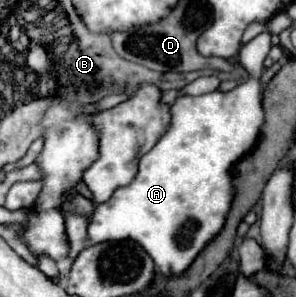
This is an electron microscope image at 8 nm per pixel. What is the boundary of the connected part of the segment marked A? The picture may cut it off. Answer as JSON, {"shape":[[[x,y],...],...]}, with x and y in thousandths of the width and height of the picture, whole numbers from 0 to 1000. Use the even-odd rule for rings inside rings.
{"shape":[[[909,111],[868,118],[855,138],[807,165],[807,205],[841,246],[841,266],[807,293],[747,313],[720,306],[699,320],[645,327],[618,320],[578,360],[578,428],[530,475],[530,488],[470,535],[470,582],[443,623],[402,630],[361,684],[341,684],[314,744],[301,751],[301,805],[314,818],[348,818],[368,805],[443,805],[470,818],[517,872],[524,906],[551,926],[605,926],[625,912],[679,838],[747,778],[767,710],[787,677],[787,616],[780,616],[780,556],[821,529],[861,488],[875,461],[875,428],[889,421],[889,360],[882,360],[882,246],[889,205],[916,165]]]}

